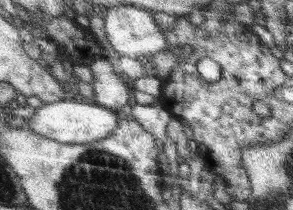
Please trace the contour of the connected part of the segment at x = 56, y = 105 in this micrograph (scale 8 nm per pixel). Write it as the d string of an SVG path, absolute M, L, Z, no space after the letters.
M67 98L53 103L43 103L35 109L35 113L27 118L27 127L38 135L56 140L58 143L90 143L97 142L118 129L120 117L124 113L103 107L86 99Z

